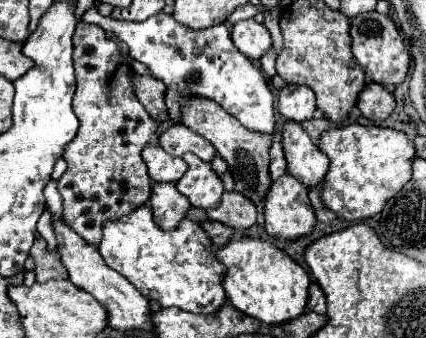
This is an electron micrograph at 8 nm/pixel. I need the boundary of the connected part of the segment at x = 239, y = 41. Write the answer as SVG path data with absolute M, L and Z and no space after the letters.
M255 18L235 22L231 26L231 38L235 46L251 60L259 60L271 46L269 30L263 24L255 22Z

